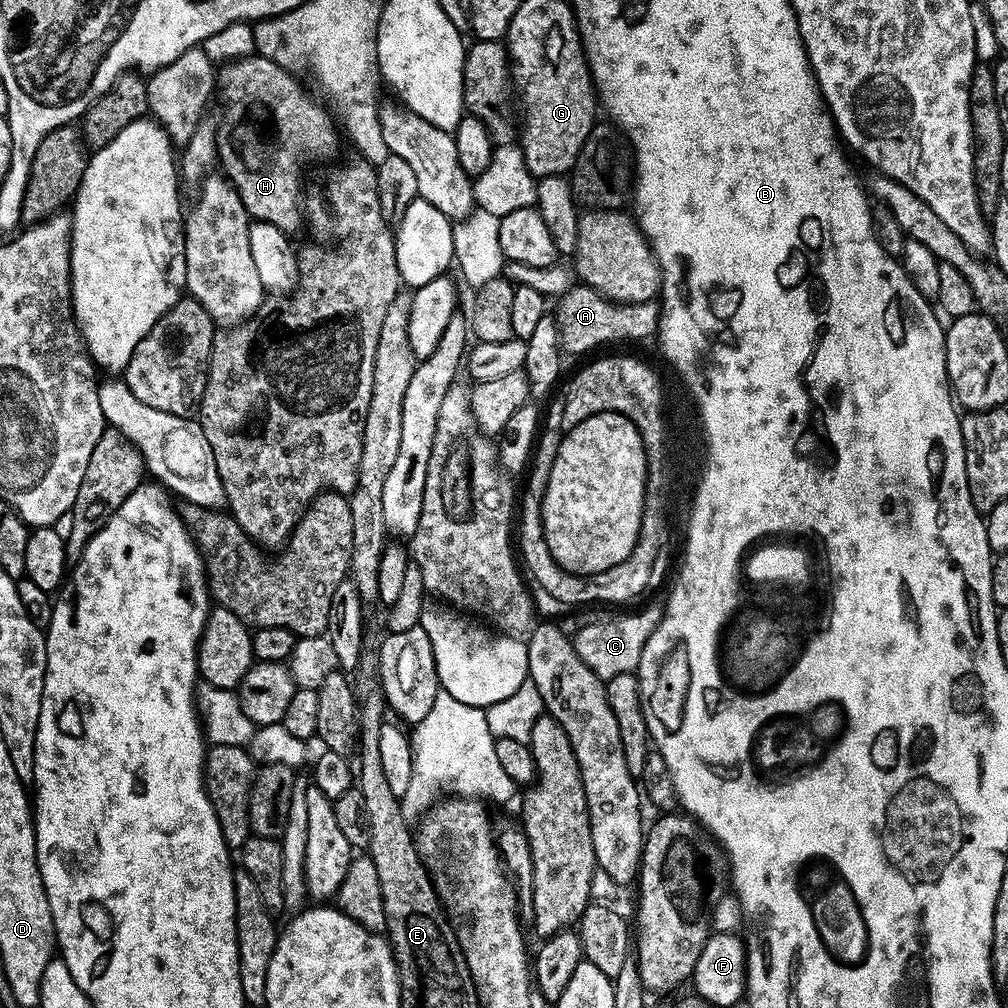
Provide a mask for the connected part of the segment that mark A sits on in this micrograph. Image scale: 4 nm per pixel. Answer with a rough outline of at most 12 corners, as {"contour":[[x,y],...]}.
{"contour":[[582,283],[555,304],[576,356],[655,337],[659,303],[616,304]]}

